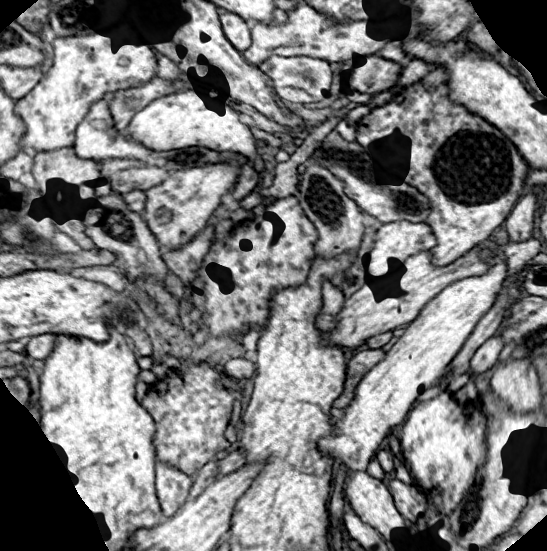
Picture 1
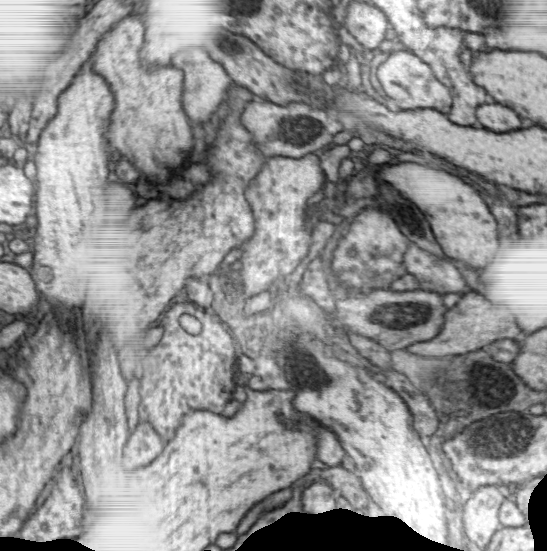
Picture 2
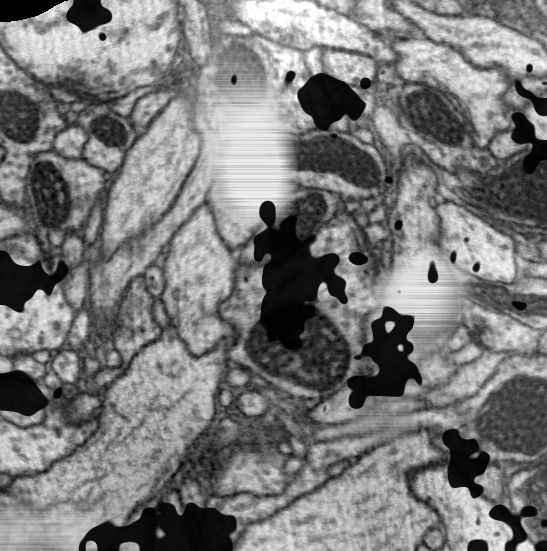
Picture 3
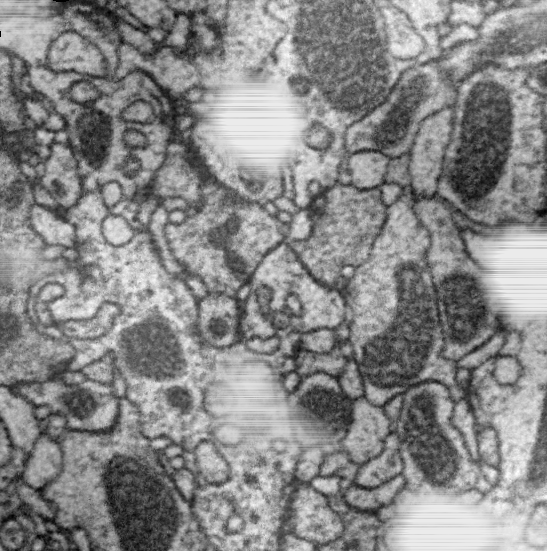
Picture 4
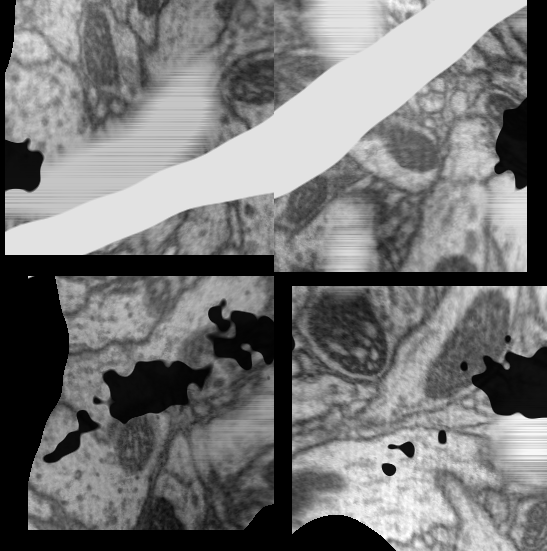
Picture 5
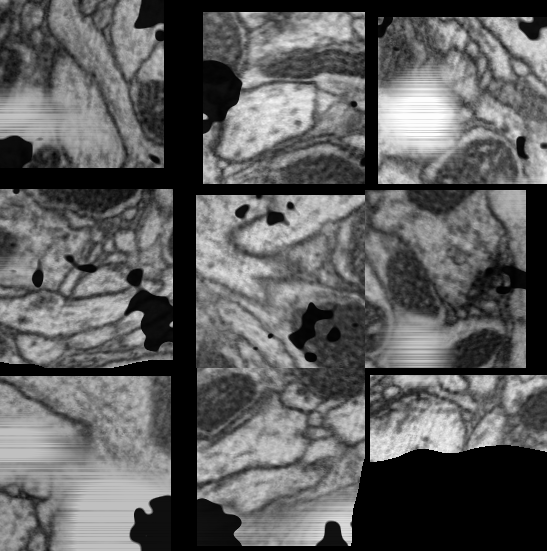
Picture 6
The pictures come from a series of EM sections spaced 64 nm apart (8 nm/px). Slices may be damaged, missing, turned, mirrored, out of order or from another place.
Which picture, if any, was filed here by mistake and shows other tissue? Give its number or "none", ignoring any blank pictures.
4

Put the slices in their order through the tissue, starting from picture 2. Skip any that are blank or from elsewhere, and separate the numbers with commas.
2, 1, 3, 6, 5

